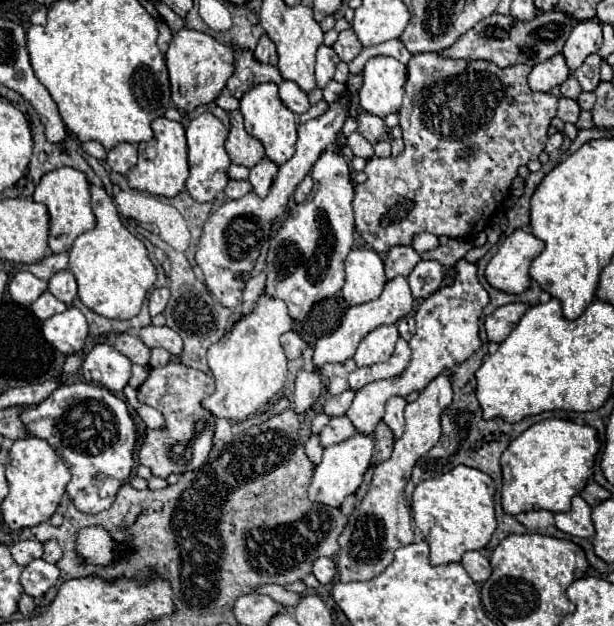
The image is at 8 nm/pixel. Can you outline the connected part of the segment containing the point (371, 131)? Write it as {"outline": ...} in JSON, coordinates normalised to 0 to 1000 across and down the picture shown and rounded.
{"outline":[[[591,179],[585,185],[585,211],[591,220],[598,220],[604,230],[614,230],[614,220],[627,211],[627,198],[617,185],[607,185],[607,182],[598,182]]]}

